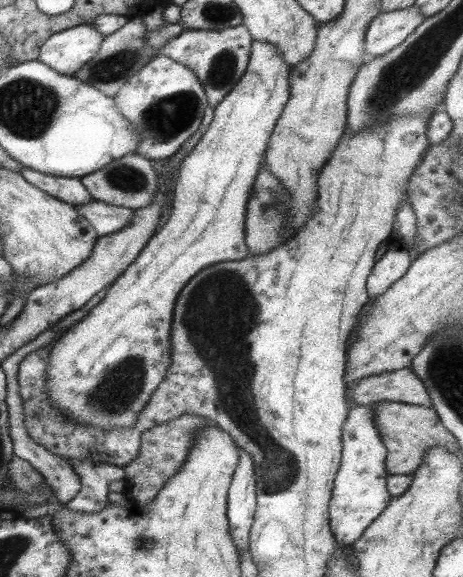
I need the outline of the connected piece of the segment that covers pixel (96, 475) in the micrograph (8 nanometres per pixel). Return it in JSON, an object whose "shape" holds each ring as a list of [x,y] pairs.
{"shape":[[[71,459],[67,462],[78,475],[79,489],[77,495],[61,507],[79,515],[98,513],[104,509],[108,504],[107,494],[110,492],[107,485],[115,479],[123,479],[122,468],[85,460]]]}

